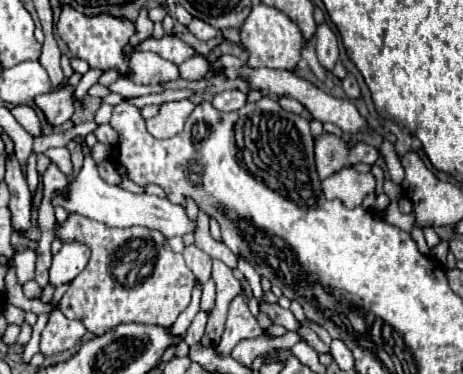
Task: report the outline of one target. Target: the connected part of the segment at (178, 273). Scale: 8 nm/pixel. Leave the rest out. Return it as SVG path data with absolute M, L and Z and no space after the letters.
M69 213L69 217L57 227L57 237L63 243L65 241L85 243L91 249L87 267L69 283L69 289L65 291L59 303L59 309L67 319L79 319L87 327L87 331L95 335L103 335L121 323L149 323L149 325L171 327L179 317L179 313L185 311L185 307L191 301L191 289L197 283L195 275L185 265L183 255L173 253L167 239L159 231L147 227L113 229L83 215Z

